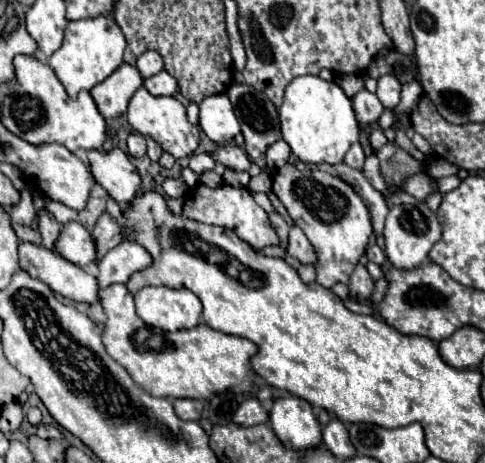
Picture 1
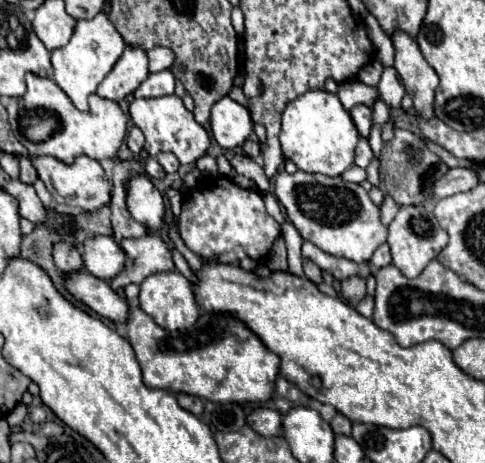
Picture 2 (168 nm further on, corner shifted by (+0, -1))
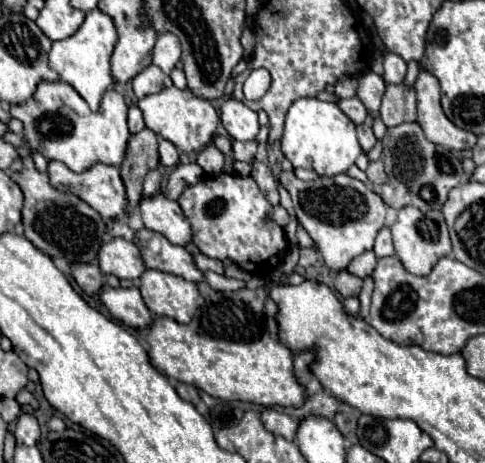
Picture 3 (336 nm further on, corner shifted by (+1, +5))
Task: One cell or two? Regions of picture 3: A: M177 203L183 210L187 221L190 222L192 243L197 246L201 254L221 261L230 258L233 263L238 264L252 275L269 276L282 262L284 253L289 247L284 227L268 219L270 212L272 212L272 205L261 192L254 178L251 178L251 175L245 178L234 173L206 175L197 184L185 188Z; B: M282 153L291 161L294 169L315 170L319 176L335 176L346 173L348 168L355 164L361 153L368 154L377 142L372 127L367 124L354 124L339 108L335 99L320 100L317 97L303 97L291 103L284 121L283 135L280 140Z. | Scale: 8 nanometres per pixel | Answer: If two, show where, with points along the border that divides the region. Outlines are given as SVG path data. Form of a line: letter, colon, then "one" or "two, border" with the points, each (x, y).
A: one
B: two, border (356, 125), (356, 137), (362, 152)

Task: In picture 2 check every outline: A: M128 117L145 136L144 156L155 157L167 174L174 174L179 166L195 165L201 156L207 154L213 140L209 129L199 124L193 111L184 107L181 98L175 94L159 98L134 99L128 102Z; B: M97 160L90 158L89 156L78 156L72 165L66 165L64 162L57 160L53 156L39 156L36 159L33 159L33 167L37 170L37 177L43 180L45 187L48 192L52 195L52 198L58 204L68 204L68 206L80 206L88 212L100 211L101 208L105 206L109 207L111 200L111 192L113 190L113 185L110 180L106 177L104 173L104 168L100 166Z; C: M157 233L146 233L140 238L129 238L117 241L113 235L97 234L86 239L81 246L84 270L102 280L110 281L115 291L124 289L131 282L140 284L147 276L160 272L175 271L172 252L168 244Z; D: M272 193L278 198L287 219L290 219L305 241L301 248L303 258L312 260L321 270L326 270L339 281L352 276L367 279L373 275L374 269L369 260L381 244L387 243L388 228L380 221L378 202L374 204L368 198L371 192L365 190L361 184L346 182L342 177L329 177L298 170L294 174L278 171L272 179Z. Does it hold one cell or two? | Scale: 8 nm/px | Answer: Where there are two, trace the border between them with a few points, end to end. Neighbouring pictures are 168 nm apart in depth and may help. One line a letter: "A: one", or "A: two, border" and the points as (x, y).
A: two, border (155, 157), (160, 151), (169, 151), (181, 164)
B: one
C: two, border (119, 241), (119, 247), (125, 254), (124, 266), (110, 281)
D: two, border (305, 241), (313, 243), (335, 257), (352, 259), (357, 262), (368, 261)

